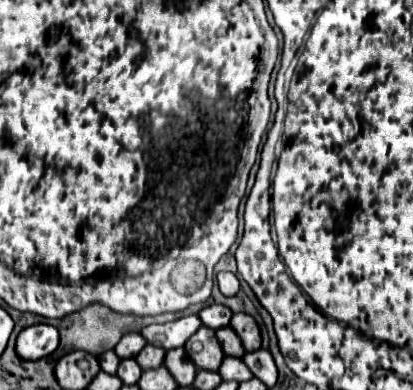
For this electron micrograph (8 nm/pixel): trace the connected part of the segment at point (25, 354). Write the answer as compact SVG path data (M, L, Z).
M35 324L17 336L17 354L23 360L39 360L55 352L59 344L59 332L49 324Z

